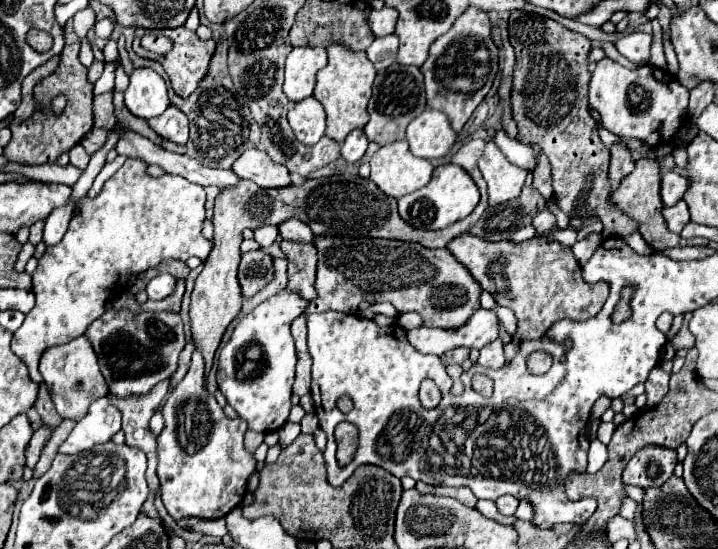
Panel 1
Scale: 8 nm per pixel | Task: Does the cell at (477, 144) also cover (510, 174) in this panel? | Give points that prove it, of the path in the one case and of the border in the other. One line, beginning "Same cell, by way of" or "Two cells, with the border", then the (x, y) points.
Two cells, with the border (486, 143), (485, 151), (484, 154), (480, 157), (478, 167), (480, 168), (482, 177), (484, 178), (484, 181), (487, 184)

